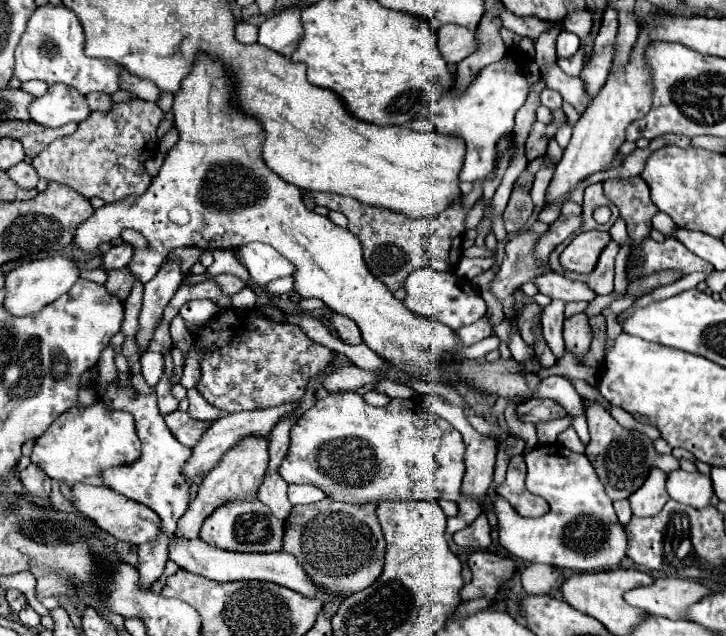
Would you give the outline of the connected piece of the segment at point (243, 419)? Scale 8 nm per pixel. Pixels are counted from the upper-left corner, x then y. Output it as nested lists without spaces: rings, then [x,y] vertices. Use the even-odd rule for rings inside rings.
[[[286,403],[284,407],[276,407],[276,409],[272,407],[272,409],[268,409],[268,411],[260,409],[260,411],[228,413],[228,415],[224,415],[224,417],[212,421],[210,429],[200,437],[200,441],[196,443],[196,447],[192,447],[192,455],[190,455],[188,461],[184,463],[182,475],[184,475],[188,481],[194,479],[194,477],[198,477],[198,475],[200,475],[200,477],[206,475],[206,473],[214,467],[214,463],[218,463],[220,455],[224,455],[224,451],[226,451],[228,447],[234,447],[244,435],[268,435],[268,433],[272,431],[272,427],[274,427],[282,417],[286,417],[286,415],[290,415],[290,413],[294,411],[294,407],[296,407],[296,405]]]

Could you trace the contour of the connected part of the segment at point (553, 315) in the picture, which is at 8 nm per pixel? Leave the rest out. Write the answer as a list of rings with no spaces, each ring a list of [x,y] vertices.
[[[554,299],[550,305],[542,311],[542,331],[548,347],[560,359],[564,355],[564,339],[562,339],[562,323],[564,323],[564,307],[566,301]]]

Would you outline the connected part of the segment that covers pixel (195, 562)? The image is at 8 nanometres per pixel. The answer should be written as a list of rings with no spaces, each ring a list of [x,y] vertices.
[[[176,535],[176,563],[178,567],[202,575],[206,579],[214,579],[214,581],[240,581],[240,579],[258,579],[258,581],[272,581],[278,583],[282,587],[288,587],[292,591],[298,591],[306,597],[316,597],[316,599],[328,599],[328,595],[324,595],[324,591],[316,591],[316,587],[312,587],[312,581],[304,575],[304,569],[300,567],[300,563],[296,563],[294,555],[288,555],[284,551],[278,553],[238,553],[238,551],[224,551],[220,547],[208,545],[206,541],[202,541],[200,537],[194,539],[180,539]]]

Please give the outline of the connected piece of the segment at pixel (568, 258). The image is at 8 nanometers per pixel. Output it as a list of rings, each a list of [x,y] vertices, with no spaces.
[[[584,231],[574,237],[574,241],[562,251],[560,263],[578,273],[590,273],[596,267],[600,251],[606,247],[606,233],[602,231]]]

